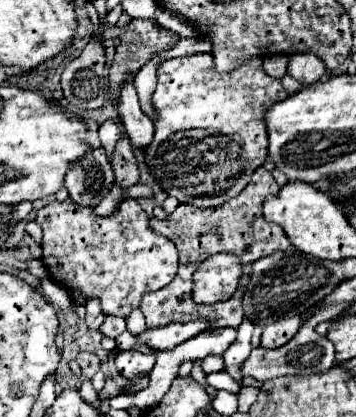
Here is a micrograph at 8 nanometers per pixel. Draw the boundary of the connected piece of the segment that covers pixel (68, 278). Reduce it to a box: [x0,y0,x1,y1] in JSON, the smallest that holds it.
[35,199,177,317]

